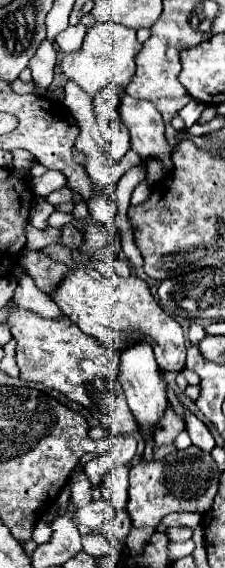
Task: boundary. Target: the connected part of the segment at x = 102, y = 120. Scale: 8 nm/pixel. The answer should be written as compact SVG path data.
M109 85L109 89L103 89L95 95L95 115L97 115L97 127L101 131L99 145L115 161L121 161L121 157L131 149L129 131L121 125L117 113L119 93L121 93L119 85Z

